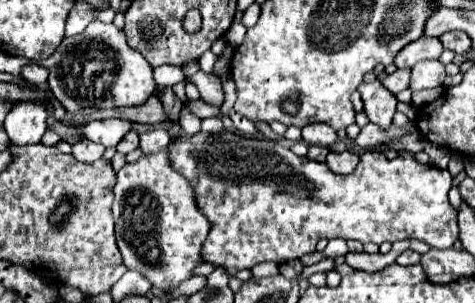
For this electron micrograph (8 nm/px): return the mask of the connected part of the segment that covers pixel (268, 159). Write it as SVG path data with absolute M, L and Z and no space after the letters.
M199 132L195 136L181 136L177 142L173 142L169 146L169 158L171 158L171 164L177 172L181 172L189 182L191 186L195 188L197 192L197 198L199 198L199 206L201 210L207 214L209 222L211 222L211 230L209 230L209 236L207 240L203 242L203 260L205 262L213 262L217 266L225 266L229 276L235 276L237 270L241 268L251 268L255 266L257 262L275 262L275 264L285 264L289 260L297 260L309 252L315 252L315 246L321 238L343 238L343 240L349 240L349 238L355 238L359 242L375 242L375 244L381 244L381 242L395 242L395 240L405 240L405 238L413 238L413 240L421 240L421 242L427 242L431 248L451 248L457 240L459 240L459 226L457 226L457 210L451 206L447 194L451 190L451 174L449 170L439 170L431 164L419 164L415 162L415 158L411 154L399 154L397 158L385 158L379 150L369 150L365 152L361 158L359 158L359 164L357 168L353 170L353 174L335 174L329 170L329 166L325 162L313 162L309 158L301 158L297 154L293 154L287 146L281 146L279 142L273 142L273 140L265 140L265 138L247 138L247 136L241 136L241 134L233 134L233 132L219 132L219 134L205 134L205 132Z

